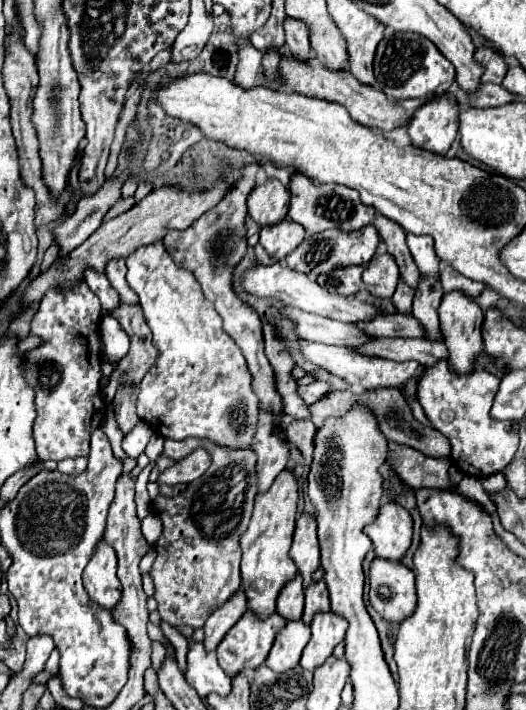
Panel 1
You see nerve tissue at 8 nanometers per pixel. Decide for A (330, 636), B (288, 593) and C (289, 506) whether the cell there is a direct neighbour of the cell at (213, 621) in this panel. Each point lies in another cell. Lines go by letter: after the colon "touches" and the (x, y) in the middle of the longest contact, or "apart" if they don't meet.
A: apart
B: apart
C: touches (245, 596)

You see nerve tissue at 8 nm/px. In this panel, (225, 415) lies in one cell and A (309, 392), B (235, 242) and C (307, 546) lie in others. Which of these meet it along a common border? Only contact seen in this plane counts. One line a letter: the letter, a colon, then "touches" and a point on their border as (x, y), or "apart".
A: apart
B: touches (219, 316)
C: apart

